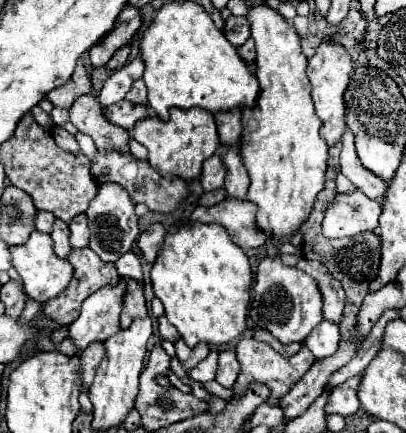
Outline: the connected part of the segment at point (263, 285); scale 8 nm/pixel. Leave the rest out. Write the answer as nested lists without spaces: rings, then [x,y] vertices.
[[[267,256],[259,262],[249,304],[249,320],[253,322],[253,326],[269,330],[281,344],[303,342],[307,334],[323,320],[321,308],[321,292],[317,288],[317,282],[309,274],[285,266],[277,256]]]

